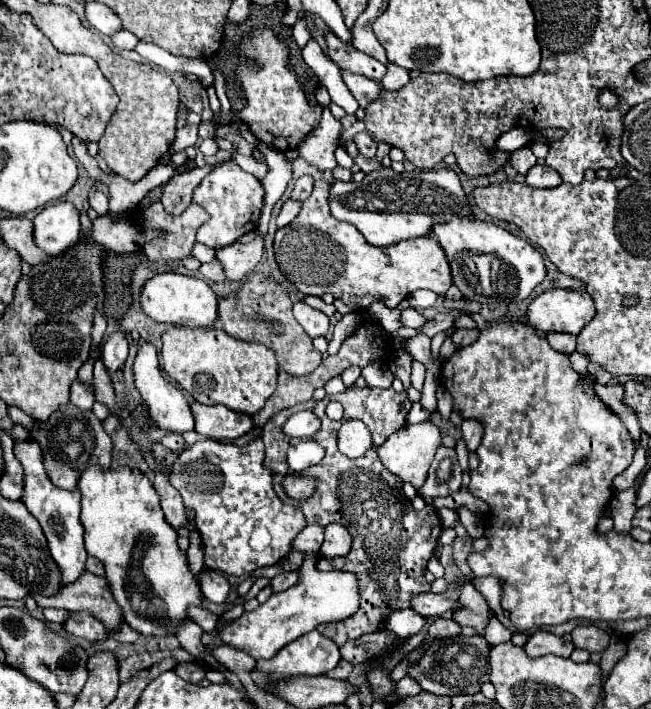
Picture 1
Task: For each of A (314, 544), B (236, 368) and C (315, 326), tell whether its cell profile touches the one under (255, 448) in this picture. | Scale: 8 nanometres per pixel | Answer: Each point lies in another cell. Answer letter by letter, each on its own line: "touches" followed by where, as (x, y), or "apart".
A: touches (297, 535)
B: apart
C: apart

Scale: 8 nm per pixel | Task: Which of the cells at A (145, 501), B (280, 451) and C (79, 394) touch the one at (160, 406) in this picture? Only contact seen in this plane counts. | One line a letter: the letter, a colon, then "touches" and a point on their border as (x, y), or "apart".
A: apart
B: apart
C: apart

